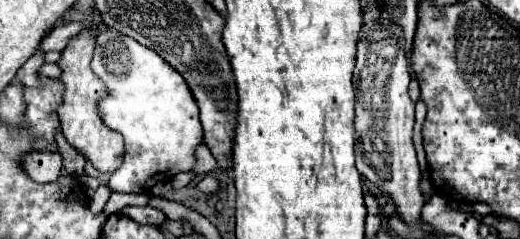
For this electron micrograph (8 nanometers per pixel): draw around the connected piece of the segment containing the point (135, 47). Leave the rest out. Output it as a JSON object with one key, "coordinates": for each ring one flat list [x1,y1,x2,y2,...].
{"coordinates":[[103,29,97,35,97,47,91,67,109,89,107,97,99,103,103,121,107,127,119,131,127,141,127,157,123,157,121,167,111,175,109,189,119,193,147,193,155,183,169,181,181,171,191,171,195,165,195,149,203,143,203,131,199,123,199,107,183,75,179,75,179,71,175,71,155,51,113,29]]}

